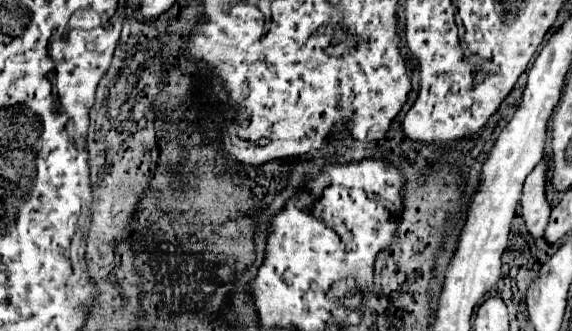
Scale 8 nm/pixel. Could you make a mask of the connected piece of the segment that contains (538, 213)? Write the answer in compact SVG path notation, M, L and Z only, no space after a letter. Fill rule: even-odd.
M543 155L541 161L535 165L535 169L527 175L521 195L525 225L533 237L541 237L545 233L545 227L551 217L551 205L545 197L547 169L549 169L549 157Z

